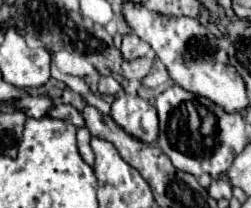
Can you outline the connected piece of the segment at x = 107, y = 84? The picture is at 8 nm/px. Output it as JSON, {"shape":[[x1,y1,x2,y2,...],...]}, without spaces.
{"shape":[[110,74,100,76,100,86,98,86,98,92,100,92,100,94,110,94,110,96,114,96,118,90,120,90,120,82,118,82,118,80,114,80]]}

